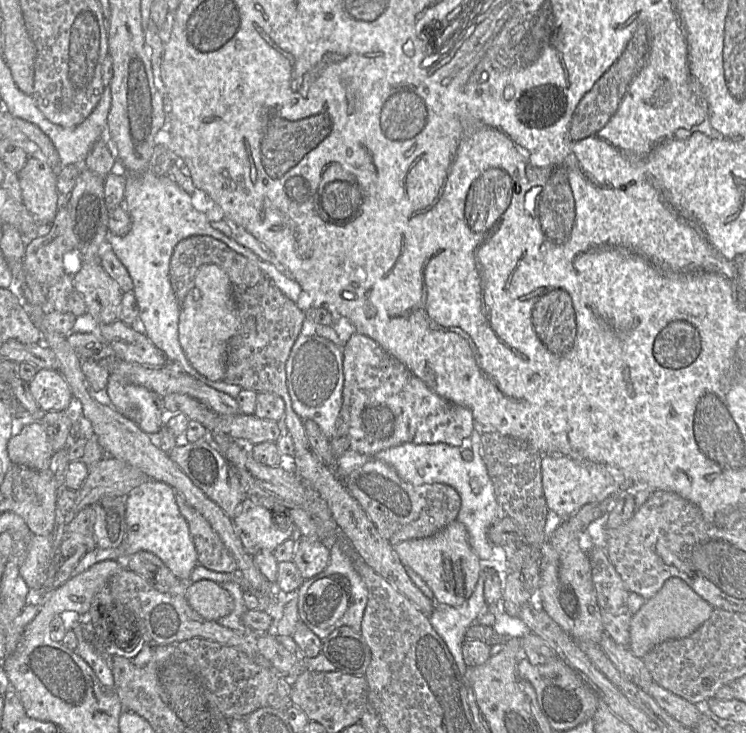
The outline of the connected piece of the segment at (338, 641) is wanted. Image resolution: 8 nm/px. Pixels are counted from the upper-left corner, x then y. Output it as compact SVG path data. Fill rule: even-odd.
M346 625L322 640L321 652L337 670L350 675L364 676L371 662L371 651L362 635Z

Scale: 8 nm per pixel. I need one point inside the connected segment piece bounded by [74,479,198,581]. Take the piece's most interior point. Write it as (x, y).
(154, 523)

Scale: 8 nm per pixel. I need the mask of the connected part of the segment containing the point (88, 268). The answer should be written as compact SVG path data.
M85 261L81 269L72 276L73 288L84 299L86 313L99 325L111 324L118 319L123 292L118 284L105 272L99 261Z

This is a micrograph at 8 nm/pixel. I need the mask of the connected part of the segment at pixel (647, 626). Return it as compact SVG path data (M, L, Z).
M671 577L665 581L660 591L633 615L630 623L629 649L636 657L643 659L658 644L694 633L709 619L713 611L714 608L695 593L683 579Z

